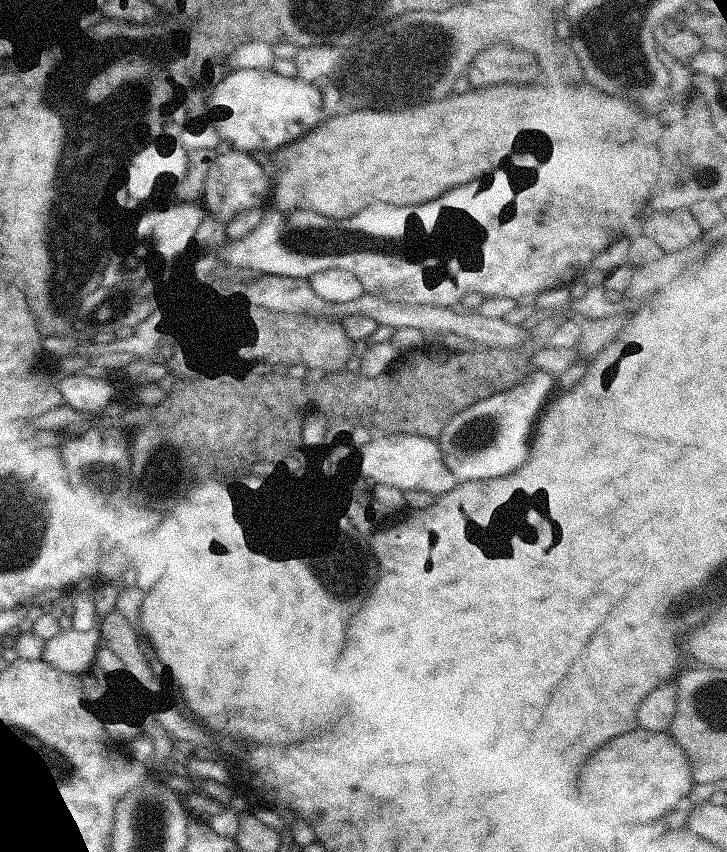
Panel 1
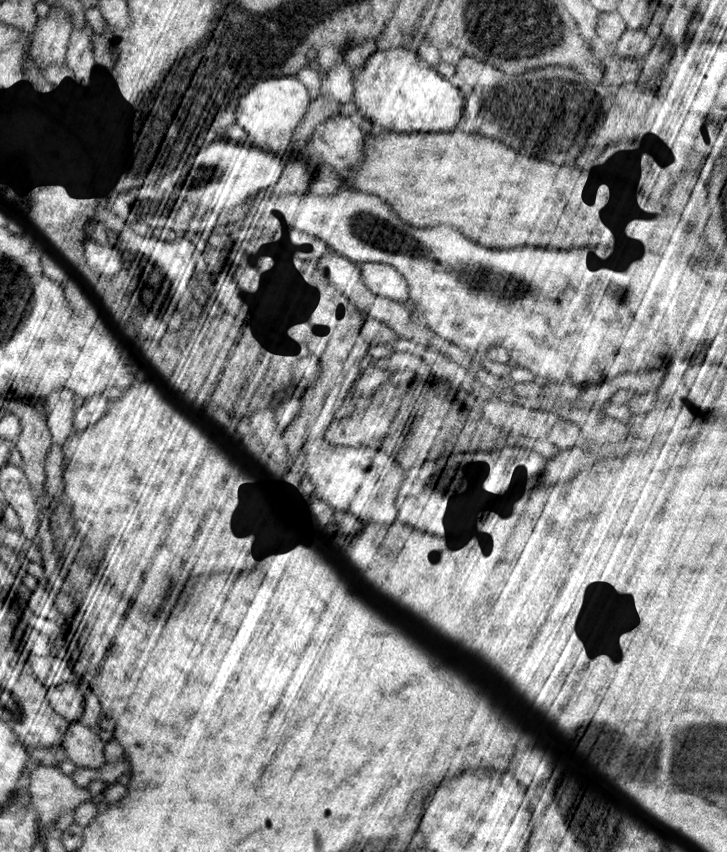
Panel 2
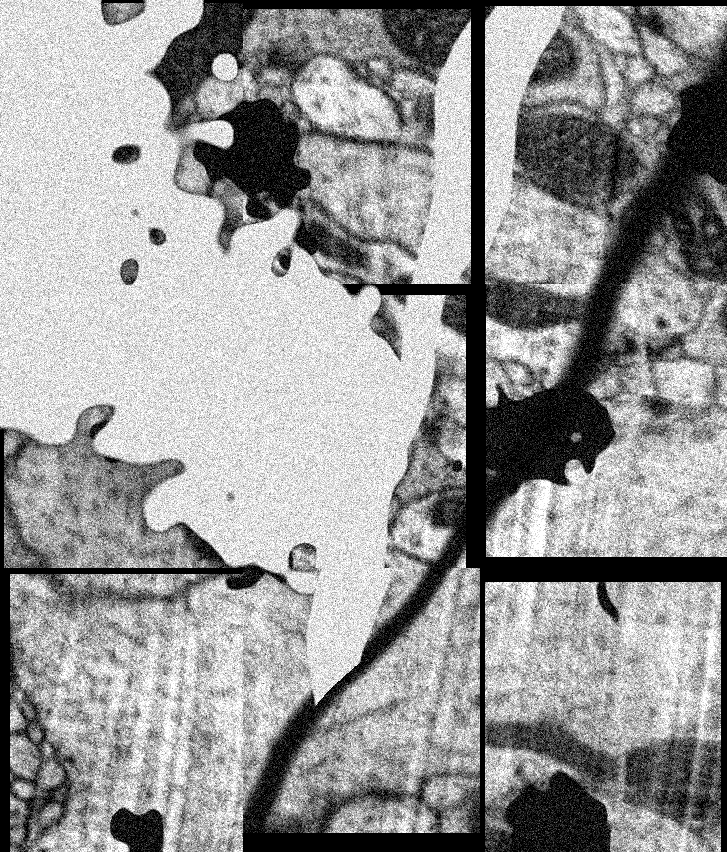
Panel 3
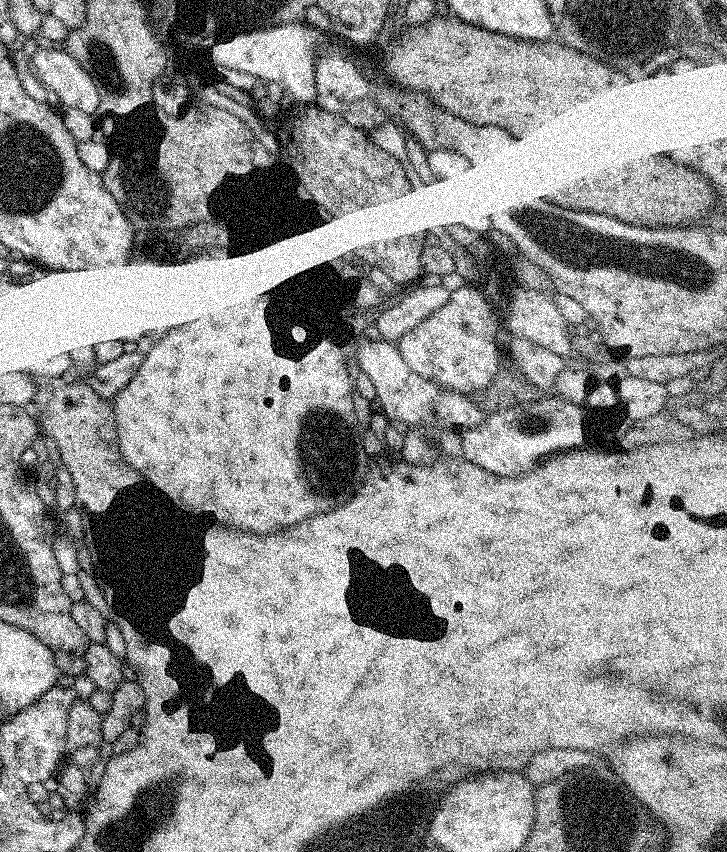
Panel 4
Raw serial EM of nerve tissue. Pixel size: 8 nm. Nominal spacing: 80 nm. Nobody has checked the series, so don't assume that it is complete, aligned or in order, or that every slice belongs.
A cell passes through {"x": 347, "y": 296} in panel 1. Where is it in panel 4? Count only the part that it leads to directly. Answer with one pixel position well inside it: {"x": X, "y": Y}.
{"x": 450, "y": 169}

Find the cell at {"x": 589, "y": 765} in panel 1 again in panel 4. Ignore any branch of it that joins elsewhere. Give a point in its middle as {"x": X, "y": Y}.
{"x": 492, "y": 815}

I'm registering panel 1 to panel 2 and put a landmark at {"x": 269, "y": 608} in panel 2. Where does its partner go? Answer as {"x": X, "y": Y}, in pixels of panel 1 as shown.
{"x": 367, "y": 671}

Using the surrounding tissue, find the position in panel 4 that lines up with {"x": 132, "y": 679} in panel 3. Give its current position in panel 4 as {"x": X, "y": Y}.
{"x": 219, "y": 614}

